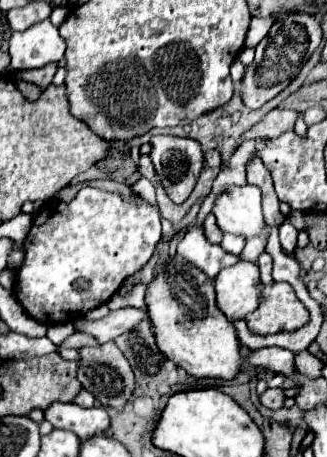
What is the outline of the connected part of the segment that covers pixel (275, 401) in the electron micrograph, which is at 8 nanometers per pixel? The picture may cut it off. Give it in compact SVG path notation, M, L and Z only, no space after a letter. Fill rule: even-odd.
M267 388L261 396L259 396L259 402L265 406L265 408L271 408L271 410L279 410L285 402L285 396L283 396L283 390L281 388Z

